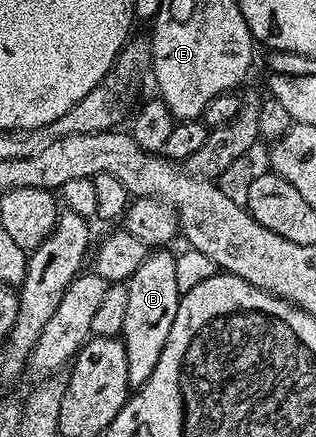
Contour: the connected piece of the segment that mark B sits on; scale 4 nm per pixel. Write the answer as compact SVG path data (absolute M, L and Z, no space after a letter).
M170 250L151 251L126 284L128 310L124 313L120 339L128 354L128 378L134 386L148 382L152 370L156 370L164 342L168 342L168 330L172 330L172 322L176 322L180 293L176 286L175 253L166 251Z

